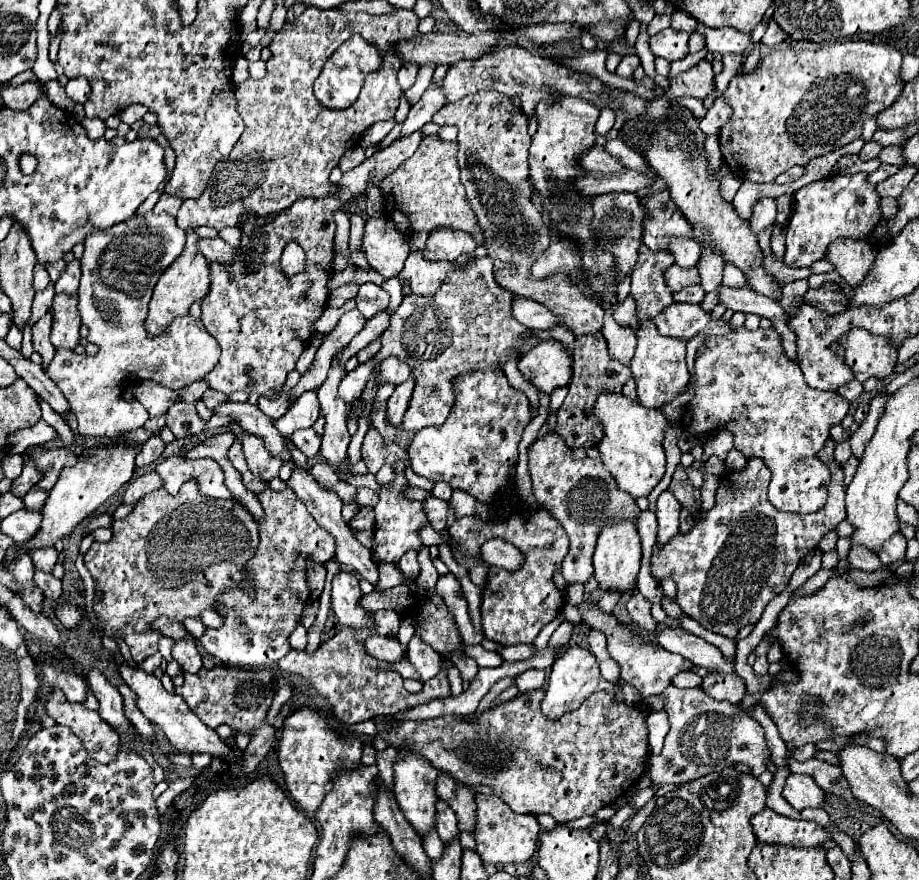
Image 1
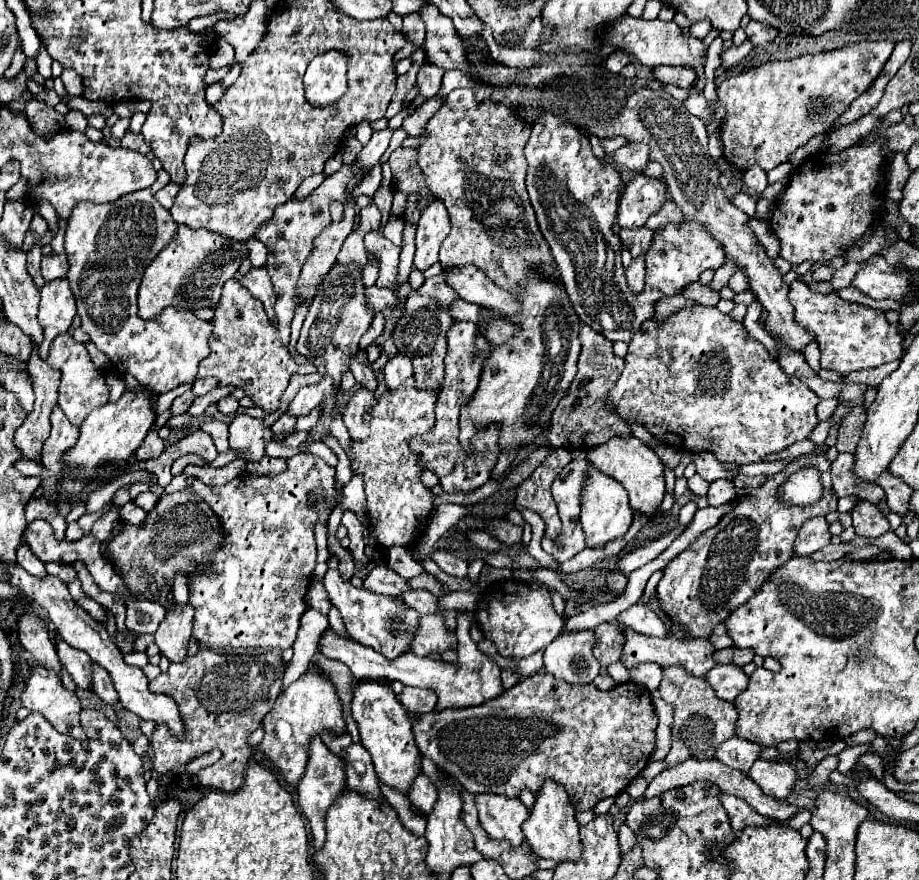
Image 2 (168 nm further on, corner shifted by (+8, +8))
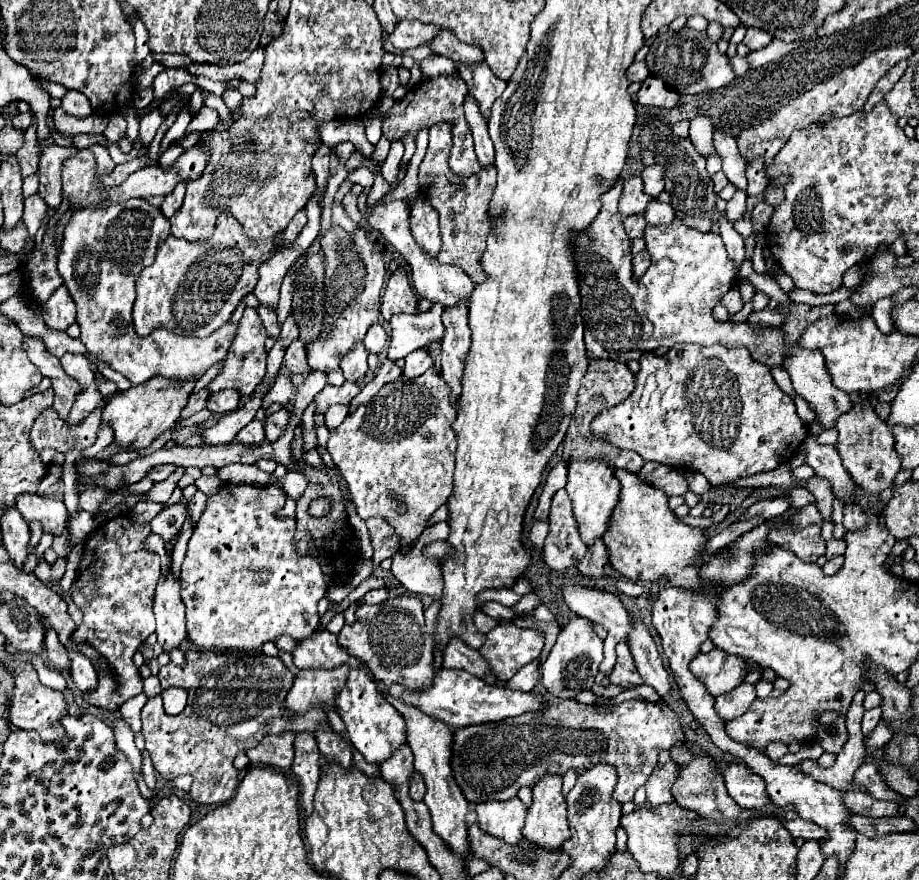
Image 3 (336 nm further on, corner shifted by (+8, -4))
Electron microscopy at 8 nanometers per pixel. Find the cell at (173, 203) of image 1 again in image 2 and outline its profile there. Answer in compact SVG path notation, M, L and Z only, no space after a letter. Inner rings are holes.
M169 183L169 185L165 185L161 191L157 191L157 193L155 193L155 199L157 199L165 209L169 209L169 207L173 205L173 199L175 199L177 191L179 191L179 185Z

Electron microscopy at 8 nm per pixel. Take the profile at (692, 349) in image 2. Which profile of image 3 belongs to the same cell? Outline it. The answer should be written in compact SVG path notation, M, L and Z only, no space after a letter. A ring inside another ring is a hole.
M683 343L671 347L665 355L647 353L639 359L641 369L635 373L633 393L619 405L601 411L591 431L613 447L637 451L645 461L659 461L671 467L691 467L703 473L713 487L759 471L771 471L789 461L799 445L807 439L807 425L799 419L793 399L779 389L769 367L755 363L745 347L729 351L721 343L715 347L695 347Z

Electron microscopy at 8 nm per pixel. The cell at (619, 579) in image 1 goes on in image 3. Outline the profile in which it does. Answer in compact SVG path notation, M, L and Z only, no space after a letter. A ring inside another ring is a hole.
M575 461L569 463L569 481L567 481L567 493L573 503L573 515L579 525L579 533L585 545L591 545L595 539L603 537L607 533L607 527L611 523L613 509L619 503L619 491L621 485L613 475L613 469L607 463L601 461Z

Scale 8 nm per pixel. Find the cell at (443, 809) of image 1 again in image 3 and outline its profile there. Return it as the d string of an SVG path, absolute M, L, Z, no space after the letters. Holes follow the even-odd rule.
M413 773L411 775L411 789L409 789L409 797L413 801L423 801L423 795L425 795L425 783L423 783L423 777L419 773Z

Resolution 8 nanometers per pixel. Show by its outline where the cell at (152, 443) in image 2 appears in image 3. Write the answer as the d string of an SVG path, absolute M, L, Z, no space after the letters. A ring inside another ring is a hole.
M155 465L151 471L147 471L147 477L153 481L163 481L167 479L177 467L175 465Z

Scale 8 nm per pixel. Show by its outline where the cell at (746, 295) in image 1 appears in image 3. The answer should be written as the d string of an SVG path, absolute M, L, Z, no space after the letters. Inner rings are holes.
M863 401L851 405L851 411L847 411L847 415L841 415L837 419L837 431L839 439L835 447L841 455L843 467L851 471L851 477L857 481L857 485L871 495L879 495L887 487L891 487L895 475L899 473L899 457L893 451L891 429L885 425L883 419L877 417L871 403Z

